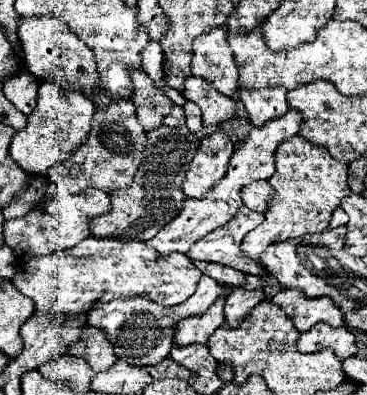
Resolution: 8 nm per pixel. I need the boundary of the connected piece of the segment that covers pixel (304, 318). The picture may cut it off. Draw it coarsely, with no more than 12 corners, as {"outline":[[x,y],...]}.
{"outline":[[280,290],[272,302],[300,332],[316,322],[344,326],[344,314],[330,298],[306,298]]}

